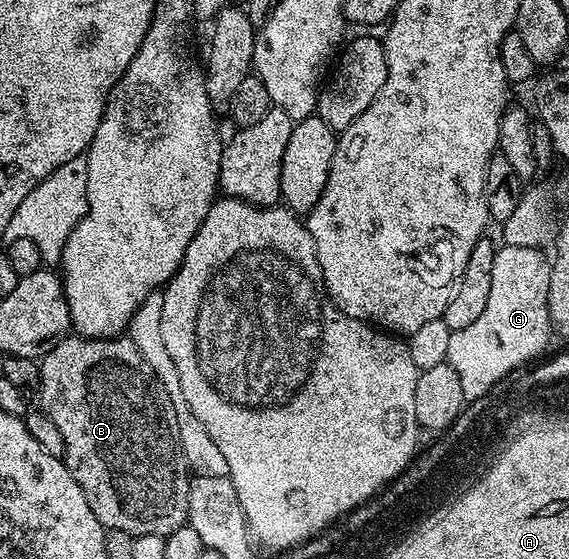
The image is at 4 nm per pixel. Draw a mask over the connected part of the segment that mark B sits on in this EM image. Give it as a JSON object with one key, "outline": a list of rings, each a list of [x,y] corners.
{"outline":[[[72,333],[65,337],[58,345],[50,348],[39,360],[39,365],[39,410],[46,412],[50,417],[50,421],[54,421],[54,425],[58,425],[58,433],[62,433],[62,441],[64,442],[64,453],[62,456],[64,464],[70,469],[74,481],[78,481],[82,493],[86,493],[86,501],[90,501],[90,509],[94,509],[94,517],[98,517],[100,524],[105,529],[125,531],[133,535],[133,537],[138,535],[166,536],[174,533],[174,529],[185,526],[188,521],[188,484],[190,482],[190,472],[188,462],[184,460],[182,445],[178,437],[178,417],[174,413],[174,405],[170,401],[166,389],[160,384],[160,379],[150,369],[150,365],[146,365],[146,361],[142,361],[142,353],[138,353],[138,349],[132,343],[132,340],[127,337],[85,339],[82,335]]]}

